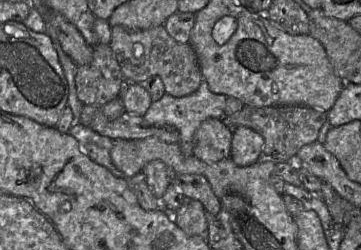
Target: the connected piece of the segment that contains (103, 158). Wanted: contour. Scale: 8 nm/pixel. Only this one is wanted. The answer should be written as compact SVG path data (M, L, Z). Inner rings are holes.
M77 121L68 133L77 139L84 152L93 161L109 169L116 177L124 177L124 174L112 162L113 140L110 137L100 135Z

